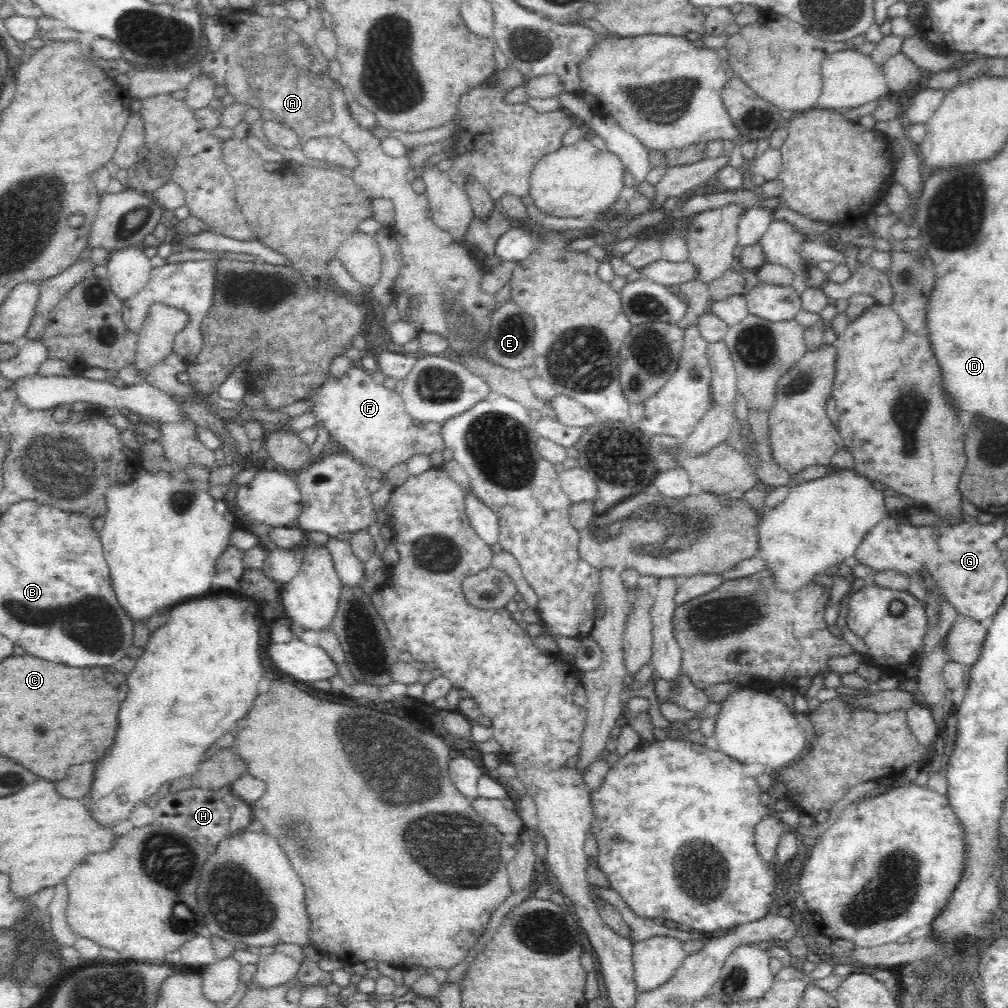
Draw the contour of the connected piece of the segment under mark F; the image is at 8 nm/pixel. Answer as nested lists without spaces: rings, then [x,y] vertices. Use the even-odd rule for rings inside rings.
[[[358,363],[339,378],[329,373],[326,380],[320,384],[320,388],[312,390],[304,400],[310,401],[307,413],[311,413],[315,419],[314,429],[321,426],[326,429],[330,437],[325,452],[328,452],[328,448],[338,450],[376,468],[382,474],[396,465],[406,463],[416,454],[430,455],[434,451],[442,451],[446,448],[440,435],[439,423],[422,422],[412,418],[404,410],[404,400],[396,391],[376,384],[372,379],[372,373],[362,369]]]

